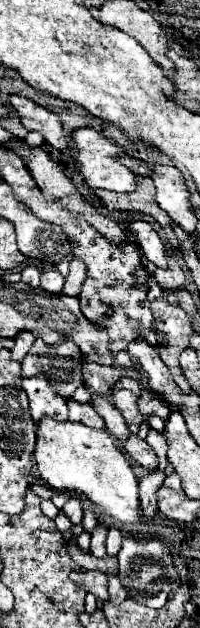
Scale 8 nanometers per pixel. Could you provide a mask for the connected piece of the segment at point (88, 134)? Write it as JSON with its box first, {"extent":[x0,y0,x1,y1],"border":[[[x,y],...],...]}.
{"extent":[72,128,142,192],"border":[[[94,128],[76,130],[72,134],[72,142],[74,142],[74,148],[78,148],[74,162],[78,164],[78,172],[84,176],[84,180],[90,188],[104,188],[104,190],[112,190],[112,192],[134,192],[138,188],[138,182],[142,180],[142,176],[134,174],[130,168],[120,164],[120,156],[128,154],[128,150],[124,146],[116,144],[114,140],[106,138],[102,132],[98,132]]]}

